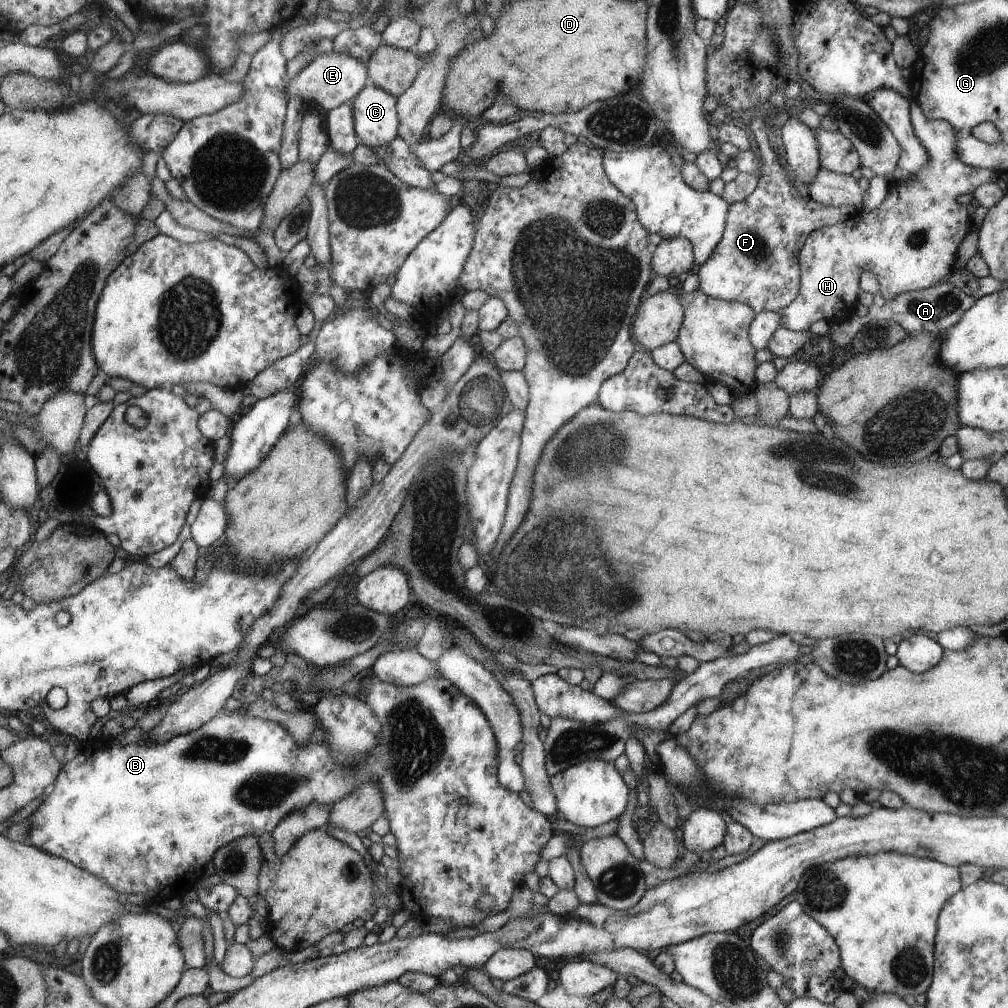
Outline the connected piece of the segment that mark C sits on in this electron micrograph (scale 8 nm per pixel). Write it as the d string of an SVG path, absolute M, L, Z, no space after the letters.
M369 82L354 96L350 106L354 130L364 145L374 148L397 138L400 118L393 93Z

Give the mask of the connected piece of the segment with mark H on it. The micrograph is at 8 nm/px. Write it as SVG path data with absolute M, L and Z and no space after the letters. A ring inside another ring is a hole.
M913 98L910 99L913 129L921 143L928 150L929 164L916 174L908 174L908 179L895 180L884 201L871 212L850 216L843 223L820 227L814 231L801 250L801 292L786 308L781 308L781 325L791 331L808 331L810 326L822 318L832 324L848 319L856 309L859 280L863 272L872 272L879 282L879 292L890 302L895 296L908 291L925 289L946 279L956 268L958 247L972 228L972 218L968 208L956 204L956 194L973 192L984 183L1000 179L1000 174L990 169L979 169L965 165L956 154L958 140L955 128L943 120L930 120L924 109ZM912 194L926 196L928 206L922 210L912 208Z

